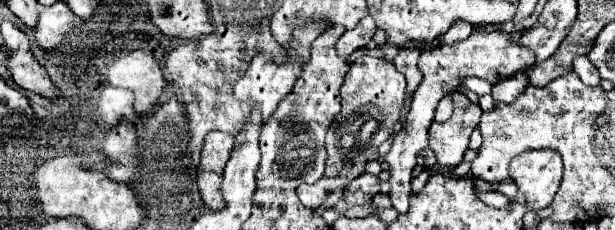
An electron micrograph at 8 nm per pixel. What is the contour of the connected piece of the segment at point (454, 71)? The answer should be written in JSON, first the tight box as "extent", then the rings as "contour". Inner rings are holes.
{"extent":[385,31,531,213],"contour":[[[473,31],[465,41],[421,53],[419,69],[423,73],[423,81],[417,87],[417,91],[413,93],[413,103],[411,103],[411,111],[407,115],[407,123],[403,125],[399,135],[393,137],[393,145],[391,145],[389,153],[385,155],[385,161],[389,163],[389,173],[391,173],[389,199],[399,213],[405,213],[409,207],[411,171],[415,167],[415,157],[421,149],[427,147],[429,125],[433,123],[437,103],[447,95],[447,91],[457,87],[459,81],[467,75],[475,75],[475,77],[485,79],[495,85],[519,71],[527,71],[529,67],[531,67],[531,53],[527,53],[525,49],[519,49],[517,43],[511,43],[505,37],[505,33],[499,33],[499,31],[493,31],[493,33]]]}

